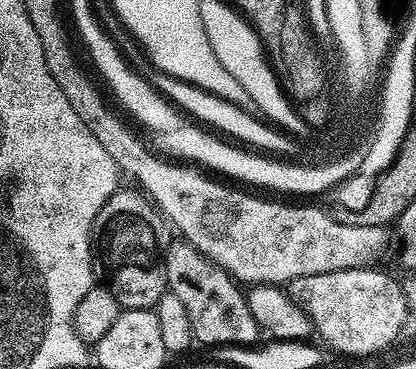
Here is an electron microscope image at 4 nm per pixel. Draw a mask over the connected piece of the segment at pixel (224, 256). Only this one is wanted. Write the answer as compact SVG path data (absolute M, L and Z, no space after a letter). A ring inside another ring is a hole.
M68 36L61 43L46 49L55 49L43 51L43 59L55 83L59 83L66 105L79 115L84 128L107 150L107 155L115 159L118 170L138 181L134 182L161 210L166 222L176 232L177 229L181 232L178 234L184 240L190 241L200 253L225 269L238 282L280 286L294 277L330 273L336 269L359 269L370 266L384 249L387 233L384 225L351 227L347 223L335 223L324 208L296 209L293 205L260 201L257 197L248 197L232 189L237 188L232 184L220 180L208 181L200 168L185 163L168 165L163 158L156 157L119 118L109 114L104 99L77 66Z

